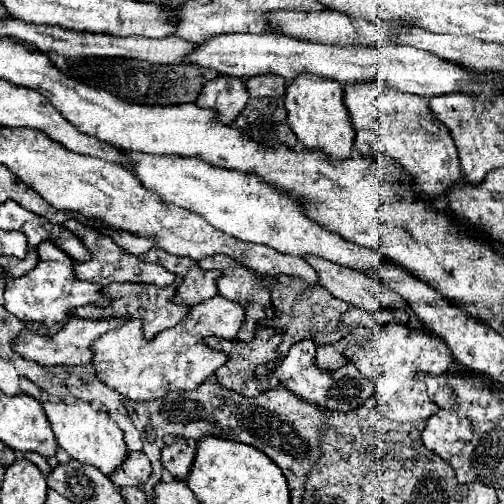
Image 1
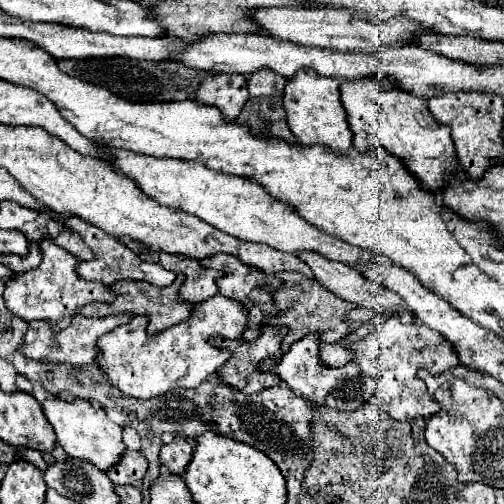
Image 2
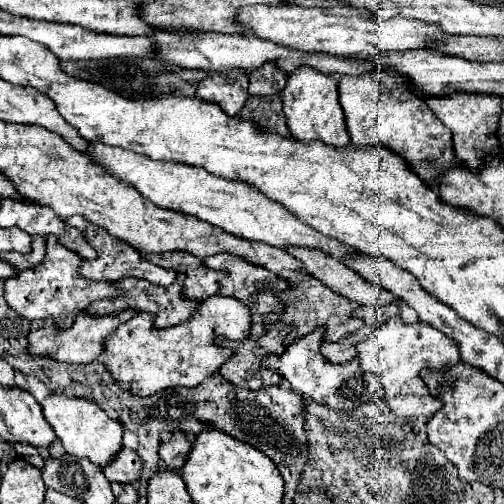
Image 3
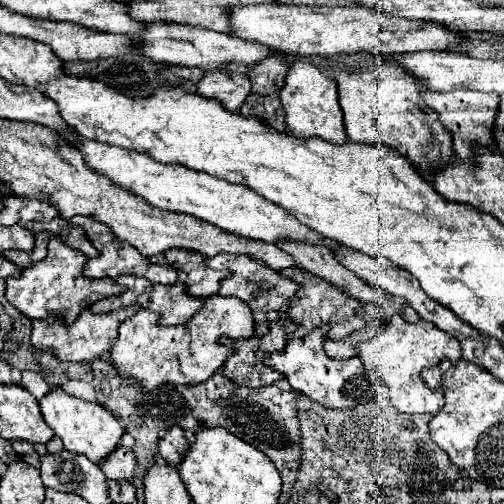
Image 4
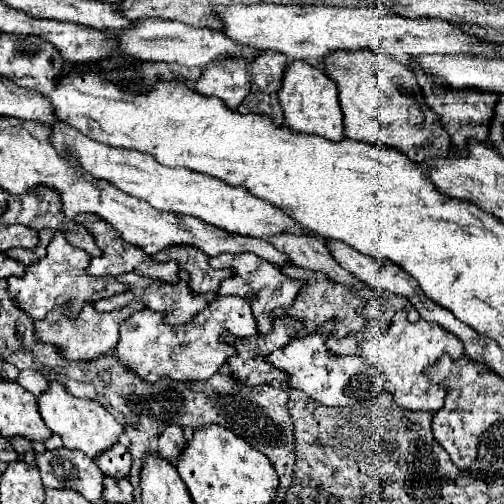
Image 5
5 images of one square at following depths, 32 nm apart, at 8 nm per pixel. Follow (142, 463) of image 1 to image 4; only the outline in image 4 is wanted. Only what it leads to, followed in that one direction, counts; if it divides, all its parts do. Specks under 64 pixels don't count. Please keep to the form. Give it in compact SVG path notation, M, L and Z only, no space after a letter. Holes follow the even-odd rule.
M116 448L116 452L112 452L112 456L108 456L108 460L104 460L104 464L100 464L104 476L108 480L126 480L130 482L136 474L136 456L130 448Z

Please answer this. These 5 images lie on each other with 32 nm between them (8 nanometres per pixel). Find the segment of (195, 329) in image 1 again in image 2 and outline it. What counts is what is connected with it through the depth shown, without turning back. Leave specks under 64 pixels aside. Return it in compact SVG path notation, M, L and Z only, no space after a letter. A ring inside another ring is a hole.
M220 294L196 304L184 322L158 332L156 336L148 336L144 332L148 324L144 316L134 316L128 324L114 328L96 342L96 364L114 388L140 400L162 396L174 388L196 388L228 360L228 352L210 346L208 338L222 336L236 340L240 338L240 332L244 332L244 322L244 306Z

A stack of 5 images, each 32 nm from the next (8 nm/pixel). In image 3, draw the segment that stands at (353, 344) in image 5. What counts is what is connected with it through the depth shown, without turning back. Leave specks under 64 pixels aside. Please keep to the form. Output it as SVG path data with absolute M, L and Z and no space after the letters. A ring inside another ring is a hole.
M322 342L320 352L332 364L344 364L344 362L350 362L352 358L356 358L354 346L344 344L344 342Z

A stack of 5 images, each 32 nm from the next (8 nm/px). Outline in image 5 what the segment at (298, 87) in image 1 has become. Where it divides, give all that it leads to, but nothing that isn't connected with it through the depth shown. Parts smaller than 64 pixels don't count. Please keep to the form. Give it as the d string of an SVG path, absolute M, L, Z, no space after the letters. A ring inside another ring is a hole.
M304 60L290 62L286 68L286 74L284 74L284 80L282 80L282 88L278 92L278 100L282 104L286 124L292 132L316 134L316 136L324 136L332 142L340 142L346 138L336 84L320 68L304 62Z

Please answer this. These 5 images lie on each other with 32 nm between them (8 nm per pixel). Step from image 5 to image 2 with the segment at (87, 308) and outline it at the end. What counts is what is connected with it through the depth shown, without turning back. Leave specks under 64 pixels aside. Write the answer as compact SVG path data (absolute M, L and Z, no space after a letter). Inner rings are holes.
M76 314L70 322L68 328L60 330L54 334L48 324L42 320L38 322L28 322L28 330L24 334L24 344L18 348L26 358L40 360L40 362L54 362L54 364L74 364L74 366L84 366L94 362L96 358L96 340L104 334L110 332L112 328L118 328L120 324L126 324L132 316L106 316L106 318L84 318Z

